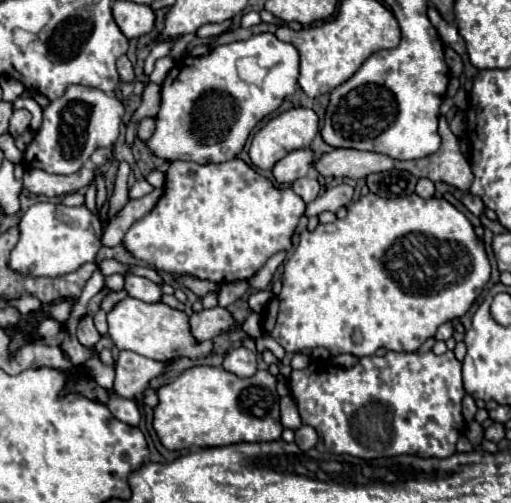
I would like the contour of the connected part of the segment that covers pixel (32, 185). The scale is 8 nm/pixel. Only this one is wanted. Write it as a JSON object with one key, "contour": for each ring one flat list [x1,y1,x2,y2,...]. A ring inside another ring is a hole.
{"contour":[[28,169,24,173,22,185,34,195,46,195,46,197,58,197,76,193,82,187,86,187,94,177,94,169,80,169,80,173,74,175,52,175,44,173,40,169]]}

